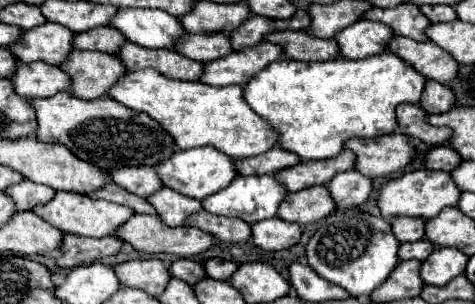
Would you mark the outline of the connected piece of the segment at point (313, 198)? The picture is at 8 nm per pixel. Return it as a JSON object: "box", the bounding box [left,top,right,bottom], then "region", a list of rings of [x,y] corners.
{"box":[278,185,336,225],"region":[[[326,185],[306,187],[296,193],[288,193],[278,209],[278,217],[284,221],[296,221],[300,225],[324,219],[336,209],[336,201],[328,195]]]}

